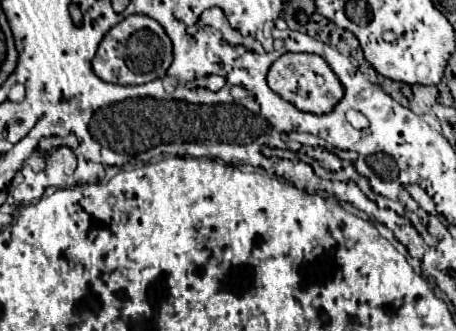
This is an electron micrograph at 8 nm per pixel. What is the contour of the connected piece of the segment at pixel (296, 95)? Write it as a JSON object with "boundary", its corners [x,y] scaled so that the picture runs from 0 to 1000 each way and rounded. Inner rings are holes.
{"boundary":[[[625,160],[625,166],[616,166],[594,196],[586,251],[612,293],[621,293],[625,305],[634,305],[656,335],[669,335],[669,341],[691,341],[691,347],[726,341],[726,329],[752,299],[748,245],[735,233],[735,221],[717,196],[717,184],[691,160]]]}

